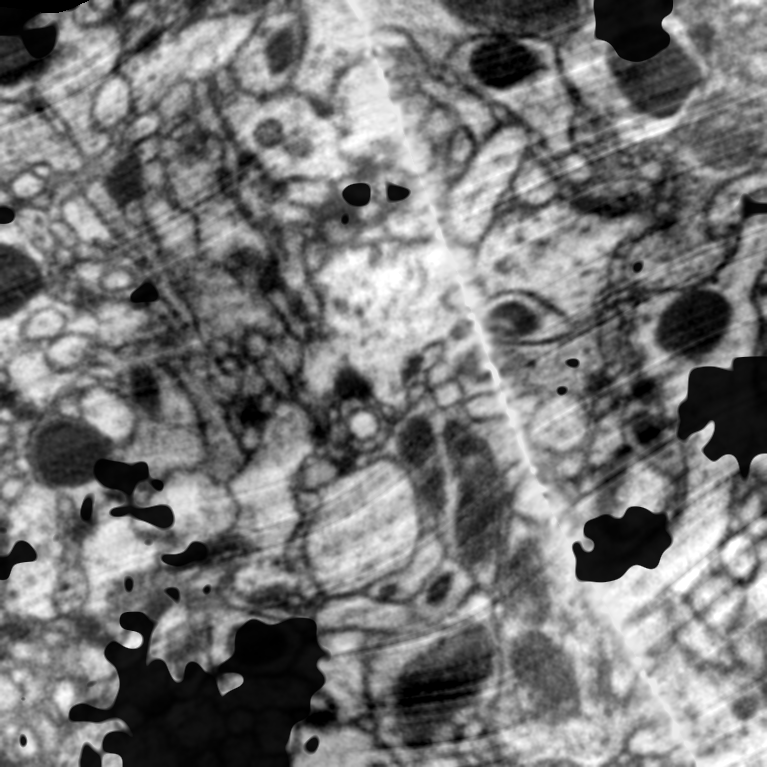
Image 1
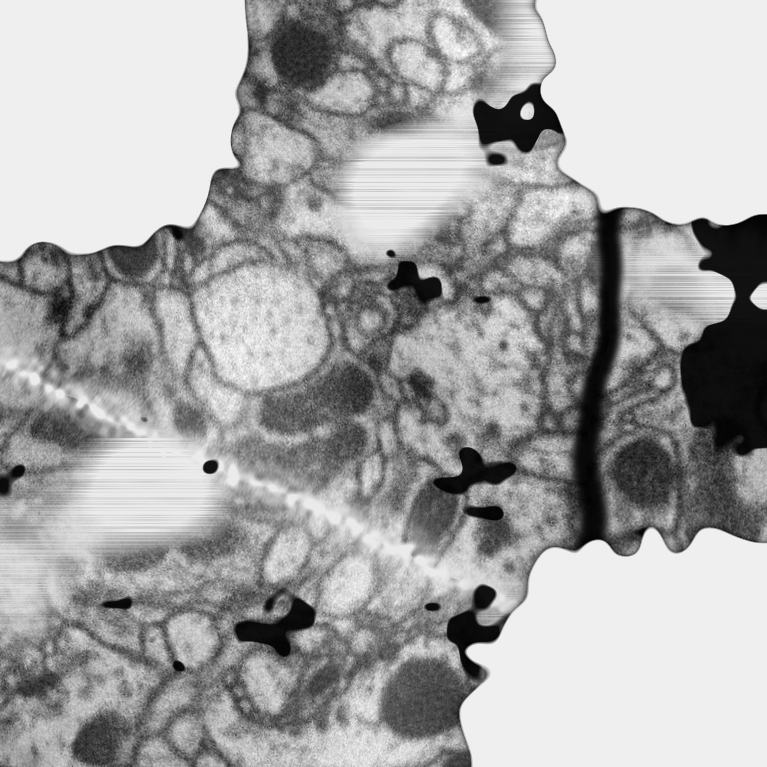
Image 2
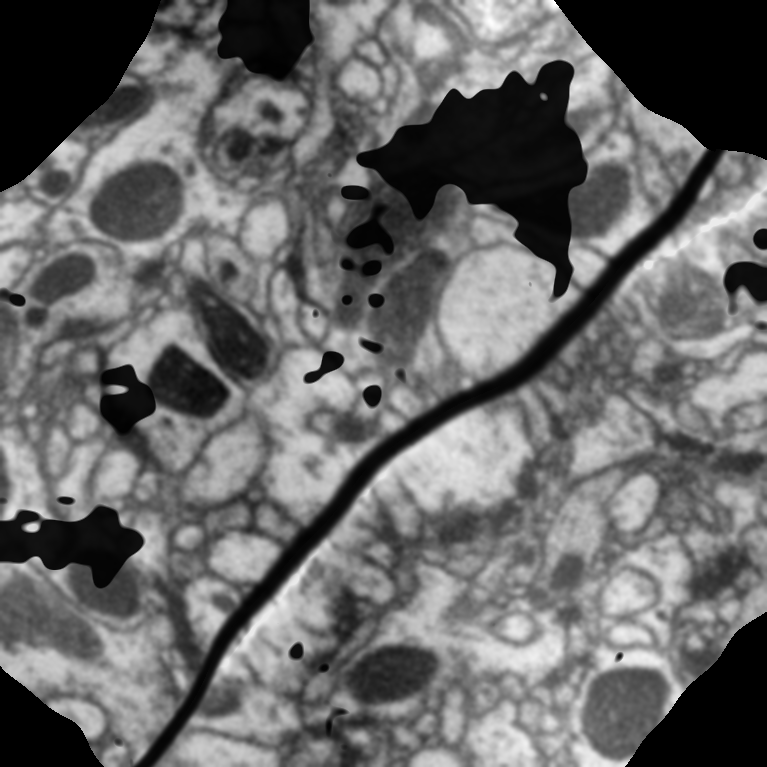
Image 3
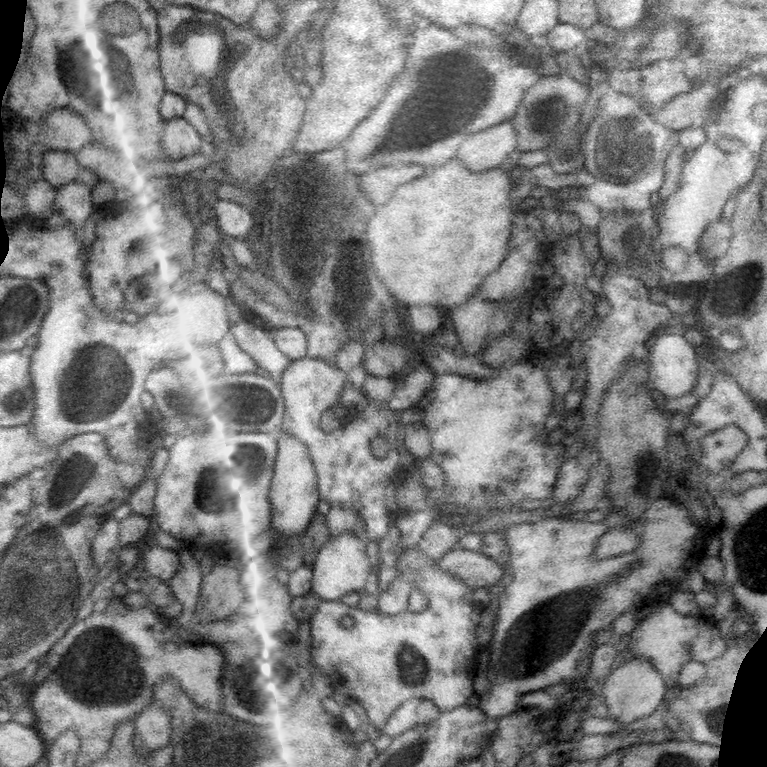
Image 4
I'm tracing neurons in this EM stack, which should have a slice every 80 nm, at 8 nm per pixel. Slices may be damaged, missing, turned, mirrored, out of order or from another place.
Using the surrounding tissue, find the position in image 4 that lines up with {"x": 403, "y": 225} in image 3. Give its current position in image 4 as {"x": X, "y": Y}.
{"x": 302, "y": 226}

